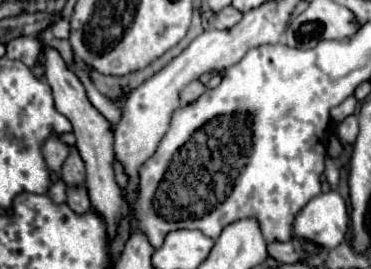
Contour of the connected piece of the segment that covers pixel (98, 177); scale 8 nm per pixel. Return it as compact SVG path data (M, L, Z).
M47 49L45 51L45 77L47 83L53 89L53 99L55 99L55 107L59 113L63 113L71 125L73 125L73 133L77 137L77 151L85 163L87 169L87 193L91 199L91 209L103 219L105 229L107 229L107 239L113 241L119 229L119 221L121 221L121 211L123 211L123 195L121 195L121 187L115 181L115 171L113 171L113 163L115 163L115 153L113 153L113 125L89 103L83 85L79 83L79 79L75 77L75 73L71 73L71 69L63 63L61 55L55 49Z

